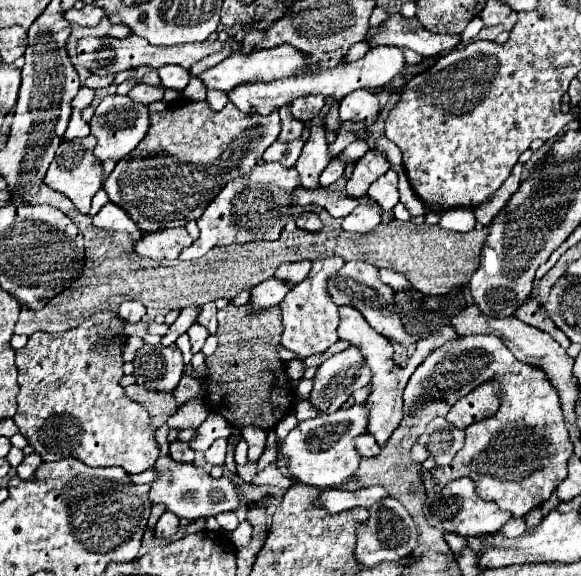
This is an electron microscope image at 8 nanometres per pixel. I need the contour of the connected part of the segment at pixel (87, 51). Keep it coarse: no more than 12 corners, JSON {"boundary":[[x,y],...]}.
{"boundary":[[85,36],[77,58],[93,74],[113,76],[139,64],[189,68],[223,44],[151,46],[127,38]]}

